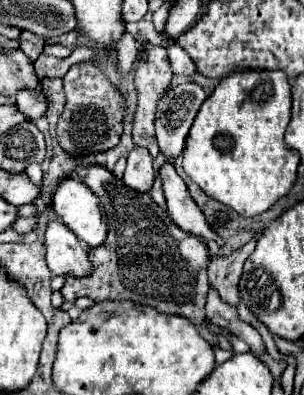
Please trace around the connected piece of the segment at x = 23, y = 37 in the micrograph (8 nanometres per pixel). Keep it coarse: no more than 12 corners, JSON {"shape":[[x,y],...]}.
{"shape":[[22,31],[20,49],[30,61],[42,53],[44,37]]}

